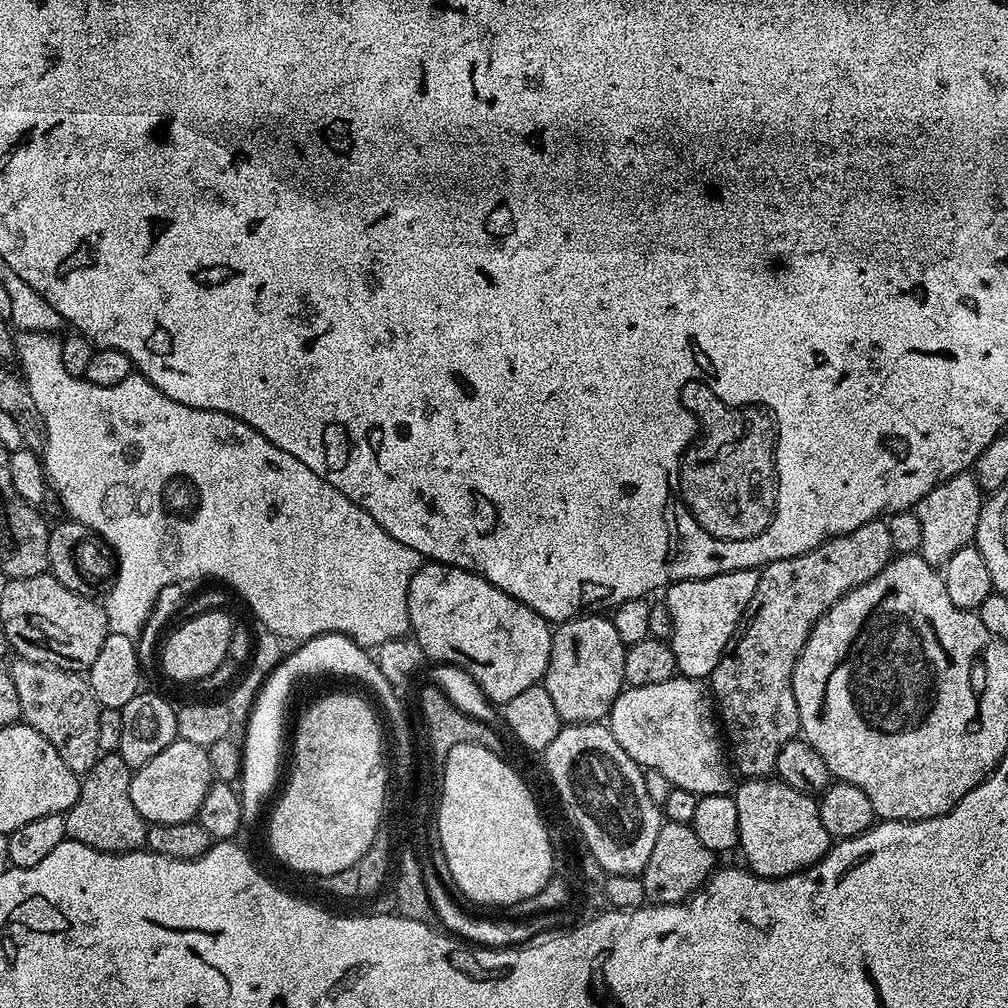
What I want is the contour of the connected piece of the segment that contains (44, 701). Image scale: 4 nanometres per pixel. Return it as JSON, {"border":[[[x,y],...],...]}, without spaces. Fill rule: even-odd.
{"border":[[[19,658],[13,661],[10,667],[14,686],[18,689],[23,723],[38,730],[38,734],[42,734],[42,738],[46,738],[46,742],[58,750],[58,758],[62,758],[72,772],[89,772],[100,761],[102,753],[98,746],[98,714],[101,707],[87,679],[79,672],[62,670],[58,666],[46,666]]]}

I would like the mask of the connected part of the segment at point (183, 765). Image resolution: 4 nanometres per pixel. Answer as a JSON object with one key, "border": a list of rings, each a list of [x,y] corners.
{"border":[[[177,738],[166,746],[166,750],[154,754],[146,766],[133,771],[130,802],[134,802],[134,810],[138,810],[140,817],[149,825],[186,822],[197,819],[202,798],[206,798],[213,782],[207,747]]]}

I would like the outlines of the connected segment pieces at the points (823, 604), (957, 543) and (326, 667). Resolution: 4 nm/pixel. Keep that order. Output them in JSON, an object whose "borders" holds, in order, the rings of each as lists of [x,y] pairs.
{"borders":[[[[881,518],[866,522],[853,532],[835,536],[833,540],[825,540],[806,554],[775,560],[759,569],[758,590],[754,590],[754,598],[750,598],[745,606],[732,641],[726,646],[722,658],[718,658],[718,666],[714,666],[710,677],[710,692],[718,709],[718,720],[726,737],[726,748],[735,771],[737,768],[741,777],[768,778],[775,773],[782,746],[801,735],[792,675],[814,626],[822,618],[822,614],[828,612],[830,606],[834,606],[834,602],[841,600],[859,584],[870,582],[870,578],[882,571],[893,556],[888,522]]],[[[971,471],[959,472],[957,476],[934,486],[934,490],[921,498],[914,509],[922,526],[919,556],[930,565],[942,566],[950,562],[957,550],[969,547],[974,541],[974,530],[978,530],[978,514],[984,502],[981,486]]],[[[328,632],[328,640],[316,639],[316,644],[306,642],[304,652],[298,649],[290,653],[292,660],[285,657],[288,664],[281,661],[284,668],[279,665],[268,676],[261,686],[256,700],[253,702],[252,712],[248,716],[246,727],[243,729],[242,747],[244,749],[244,770],[238,781],[240,805],[244,811],[244,820],[256,820],[260,816],[260,807],[268,795],[271,797],[277,791],[276,779],[280,776],[280,755],[286,752],[286,736],[284,740],[284,719],[288,716],[288,707],[292,704],[292,695],[296,687],[303,680],[311,676],[333,676],[340,678],[344,668],[340,664],[356,664],[360,668],[360,656],[356,656],[356,648],[348,648],[348,644],[340,644],[336,640],[336,632]]]]}

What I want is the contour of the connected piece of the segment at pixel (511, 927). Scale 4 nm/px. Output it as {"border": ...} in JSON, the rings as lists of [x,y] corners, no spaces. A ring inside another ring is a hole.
{"border":[[[422,850],[417,852],[418,866],[422,870],[422,882],[426,886],[426,894],[436,911],[437,921],[453,937],[467,942],[473,946],[487,946],[490,948],[503,948],[505,946],[515,946],[526,944],[529,940],[537,939],[545,934],[551,933],[557,927],[555,912],[539,912],[537,916],[525,916],[523,918],[507,918],[508,920],[479,920],[476,916],[471,916],[466,909],[460,908],[461,901],[448,893],[449,885],[440,881],[442,876],[442,857],[438,850]]]}

